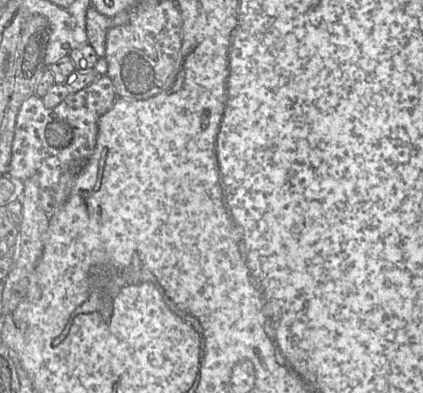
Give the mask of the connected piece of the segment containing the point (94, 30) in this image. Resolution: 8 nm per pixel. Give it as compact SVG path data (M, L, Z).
M90 6L86 13L86 33L88 44L95 50L99 58L105 57L106 35L110 28L122 24L126 20L126 12L109 17Z

